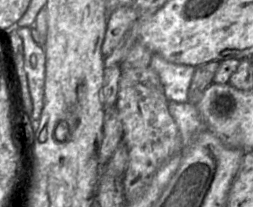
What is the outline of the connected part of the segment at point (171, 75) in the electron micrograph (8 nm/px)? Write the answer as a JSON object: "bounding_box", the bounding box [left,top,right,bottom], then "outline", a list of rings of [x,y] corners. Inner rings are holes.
{"bounding_box":[149,54,196,102],"outline":[[[153,54],[149,65],[158,74],[169,101],[187,102],[188,90],[196,67],[168,62],[158,54]]]}

